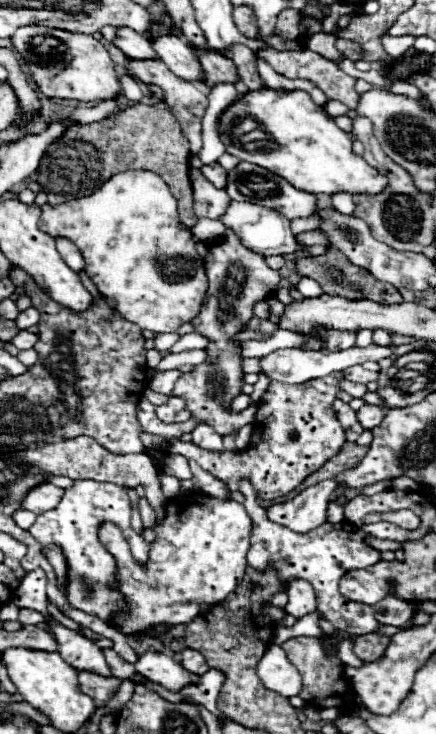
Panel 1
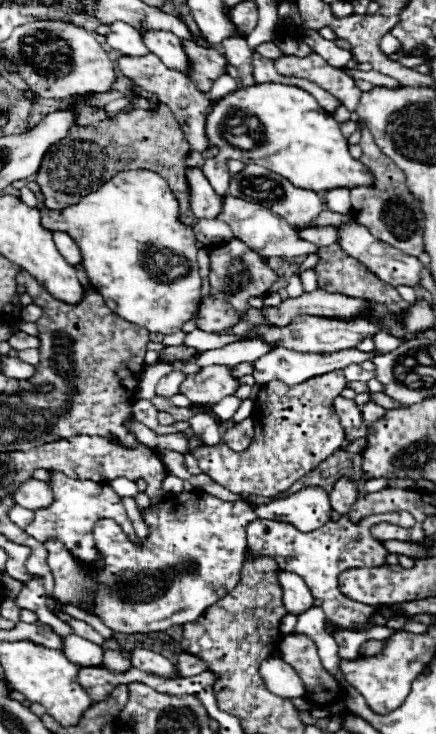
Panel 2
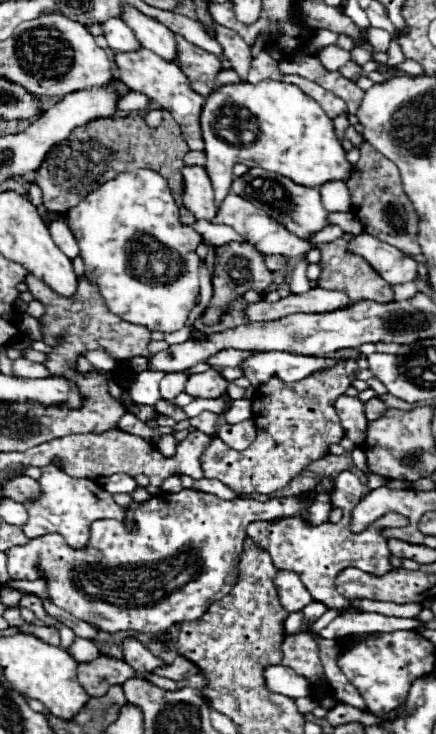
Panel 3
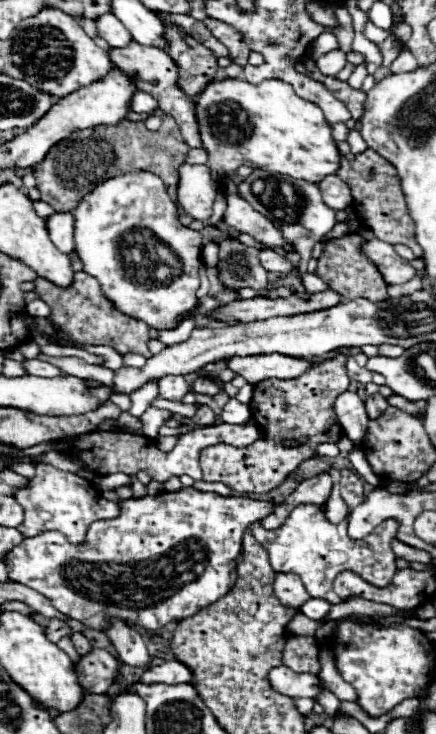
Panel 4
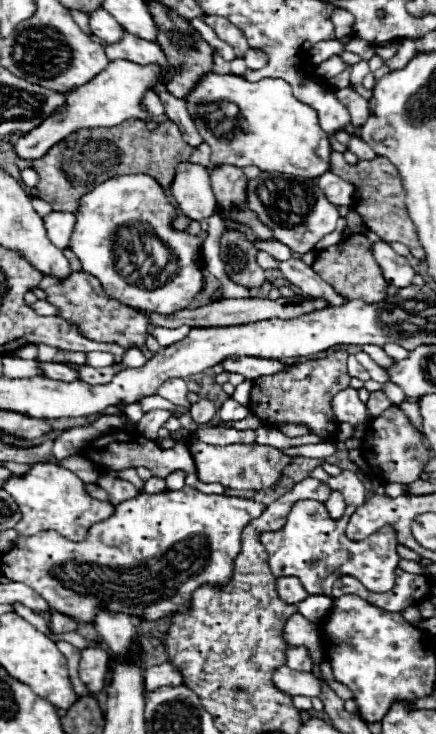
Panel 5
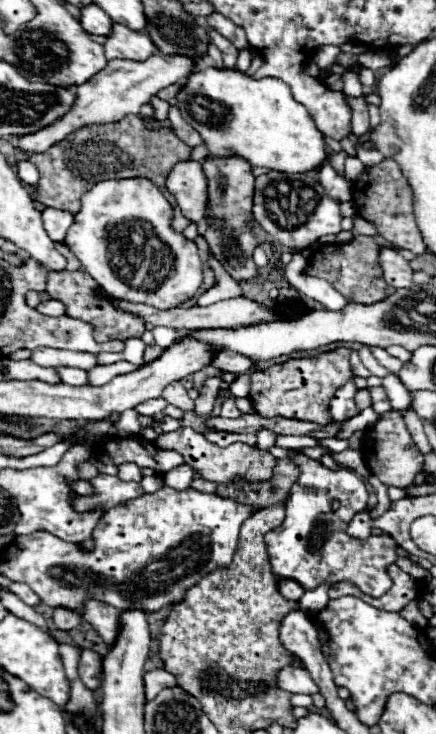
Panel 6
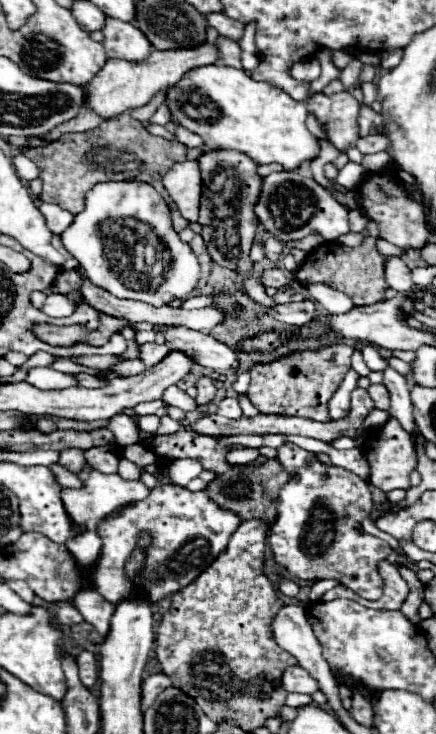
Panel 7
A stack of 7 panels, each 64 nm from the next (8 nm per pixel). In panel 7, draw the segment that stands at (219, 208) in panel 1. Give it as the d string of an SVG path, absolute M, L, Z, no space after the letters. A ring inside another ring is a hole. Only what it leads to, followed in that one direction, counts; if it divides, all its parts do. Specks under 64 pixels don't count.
M186 160L186 162L174 164L166 172L162 184L168 190L170 198L176 202L180 214L188 222L198 222L200 196L202 196L200 164L196 160Z

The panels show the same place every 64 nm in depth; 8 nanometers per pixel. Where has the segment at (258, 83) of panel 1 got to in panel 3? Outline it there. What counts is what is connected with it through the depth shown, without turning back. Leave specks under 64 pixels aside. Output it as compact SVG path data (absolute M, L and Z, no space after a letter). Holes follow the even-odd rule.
M218 26L216 30L218 30L218 42L224 48L222 58L226 58L232 64L232 68L238 72L242 82L248 82L248 68L250 68L250 60L252 60L248 44L242 40L242 36L238 36L230 28Z

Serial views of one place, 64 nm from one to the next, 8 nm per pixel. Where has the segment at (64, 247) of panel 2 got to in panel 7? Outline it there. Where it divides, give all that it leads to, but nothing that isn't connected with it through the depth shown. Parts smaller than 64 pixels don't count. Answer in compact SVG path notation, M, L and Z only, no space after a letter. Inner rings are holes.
M42 204L40 206L40 212L42 212L44 220L46 220L46 226L56 236L60 236L66 230L66 226L70 226L72 220L74 220L74 214L72 212L64 210L64 208L56 206L56 204Z

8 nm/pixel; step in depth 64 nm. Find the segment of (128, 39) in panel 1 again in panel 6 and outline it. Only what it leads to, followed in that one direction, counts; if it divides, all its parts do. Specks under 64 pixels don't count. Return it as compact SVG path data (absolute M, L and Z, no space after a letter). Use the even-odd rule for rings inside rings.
M96 4L82 8L80 24L88 34L108 36L112 32L112 18L102 8L98 8Z

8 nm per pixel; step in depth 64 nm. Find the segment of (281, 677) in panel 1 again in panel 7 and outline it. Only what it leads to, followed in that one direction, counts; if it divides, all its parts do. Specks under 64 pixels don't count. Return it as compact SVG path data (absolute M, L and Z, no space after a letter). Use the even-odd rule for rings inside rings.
M290 666L282 674L282 688L286 688L286 692L312 696L318 690L318 682L302 666Z

